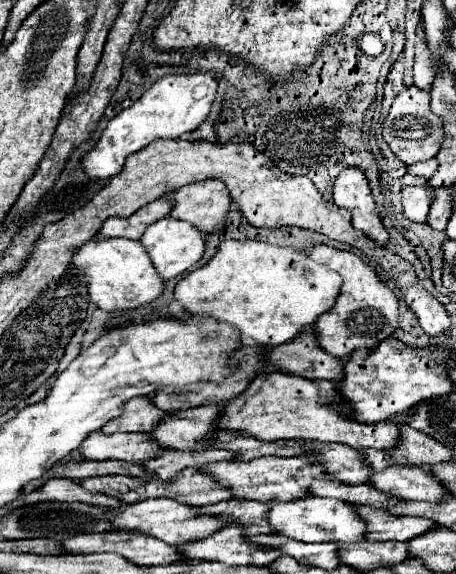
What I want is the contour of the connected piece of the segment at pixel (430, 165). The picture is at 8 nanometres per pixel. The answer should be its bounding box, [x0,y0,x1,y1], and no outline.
[408,158,438,178]

